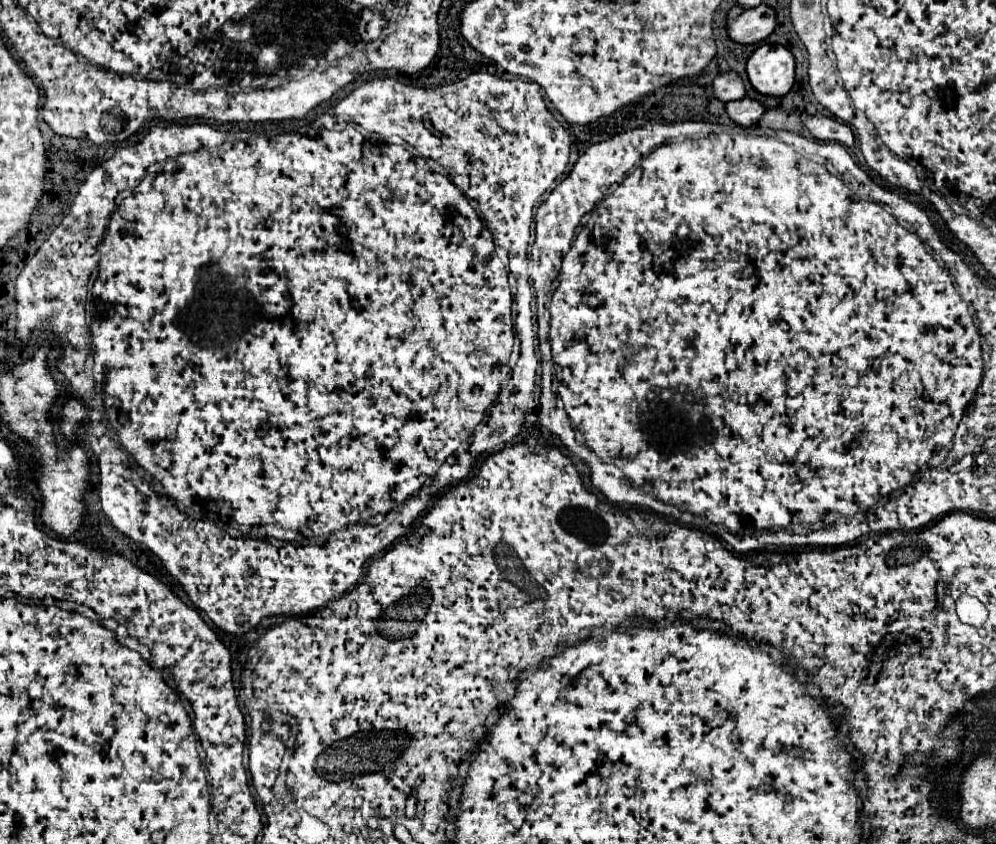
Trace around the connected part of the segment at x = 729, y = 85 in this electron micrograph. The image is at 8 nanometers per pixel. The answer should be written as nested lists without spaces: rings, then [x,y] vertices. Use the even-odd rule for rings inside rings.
[[[738,72],[720,74],[718,78],[714,78],[712,88],[714,88],[714,96],[716,96],[718,100],[722,100],[724,104],[730,102],[730,100],[744,98],[744,94],[746,94],[744,84],[742,84],[742,78],[738,76]]]

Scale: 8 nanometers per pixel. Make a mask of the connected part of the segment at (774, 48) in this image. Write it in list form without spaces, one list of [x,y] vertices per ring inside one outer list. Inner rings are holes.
[[[762,44],[748,58],[746,74],[760,94],[782,98],[794,84],[794,56],[780,44]]]

